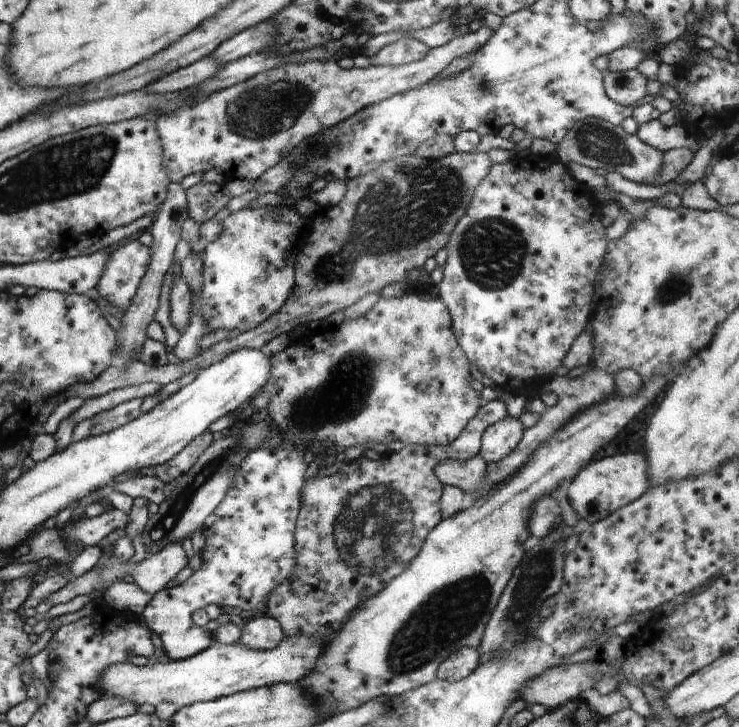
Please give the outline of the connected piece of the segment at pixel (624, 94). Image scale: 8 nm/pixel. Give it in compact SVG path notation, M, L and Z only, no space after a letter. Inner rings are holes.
M637 69L603 73L603 87L610 100L623 107L636 106L646 92L648 78Z

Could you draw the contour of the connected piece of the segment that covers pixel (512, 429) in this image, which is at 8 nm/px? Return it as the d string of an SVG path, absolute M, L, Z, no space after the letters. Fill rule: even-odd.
M506 416L484 431L479 454L487 464L500 462L518 446L522 436L522 422L516 417Z

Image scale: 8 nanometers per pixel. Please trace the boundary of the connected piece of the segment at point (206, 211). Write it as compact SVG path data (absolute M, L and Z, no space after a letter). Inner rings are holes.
M205 181L188 188L186 195L189 218L200 226L211 220L231 200L231 195L223 191L222 184Z

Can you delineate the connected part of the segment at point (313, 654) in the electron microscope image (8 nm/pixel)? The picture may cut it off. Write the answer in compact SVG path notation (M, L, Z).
M285 636L272 650L254 650L244 644L224 645L215 640L206 650L184 660L166 664L157 661L138 667L128 661L112 664L102 672L98 684L104 697L130 701L141 709L152 710L159 702L184 708L272 684L300 683L316 666L321 649L321 645L309 636Z

